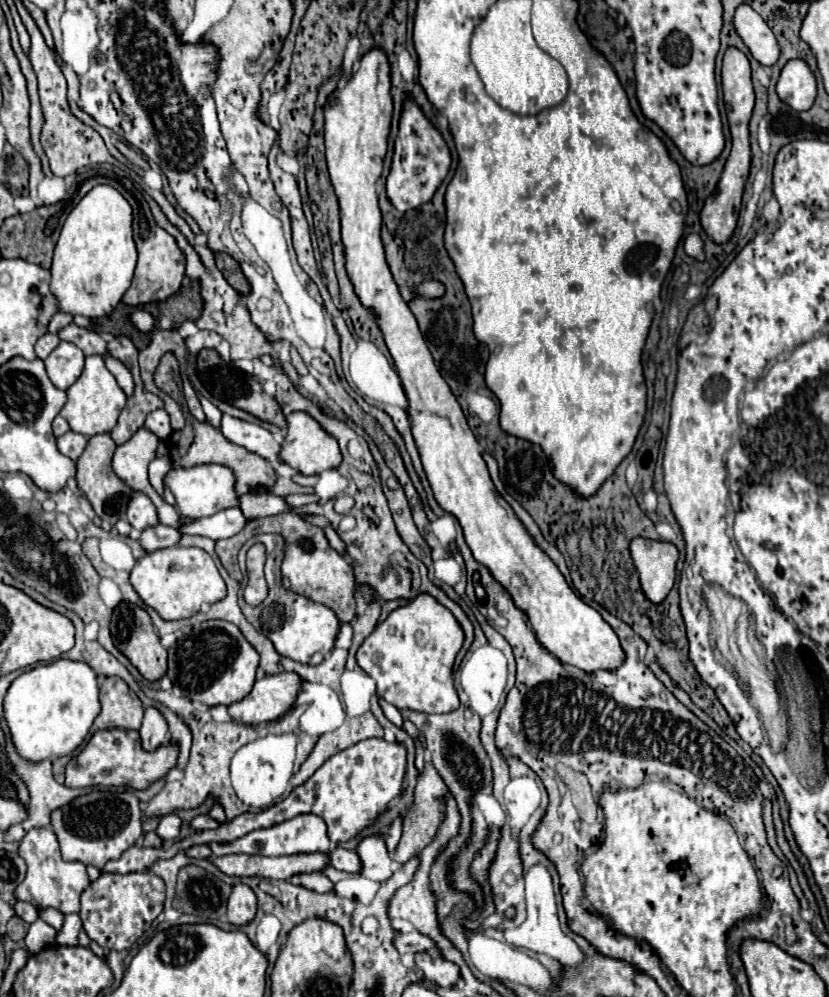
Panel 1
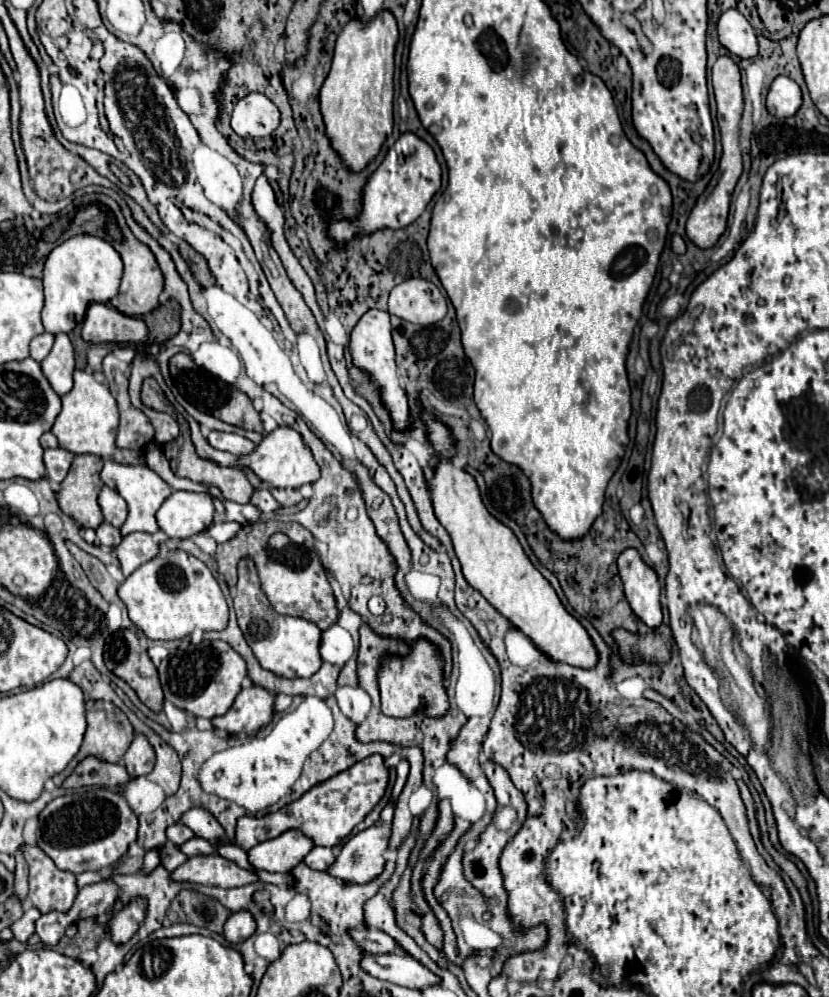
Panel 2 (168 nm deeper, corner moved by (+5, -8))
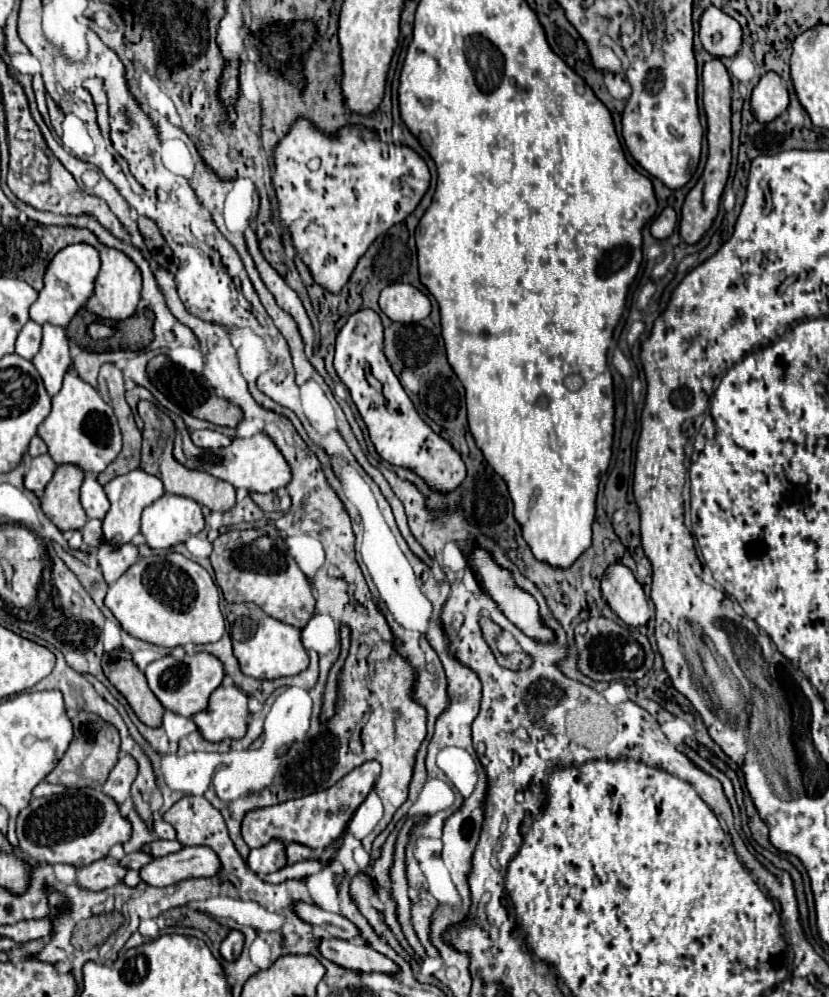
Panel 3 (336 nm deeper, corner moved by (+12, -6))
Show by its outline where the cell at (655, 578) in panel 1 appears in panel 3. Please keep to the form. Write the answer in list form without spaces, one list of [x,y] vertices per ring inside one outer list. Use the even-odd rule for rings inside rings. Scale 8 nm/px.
[[[610,565],[602,577],[602,597],[630,627],[648,623],[648,601],[634,573],[624,565]]]

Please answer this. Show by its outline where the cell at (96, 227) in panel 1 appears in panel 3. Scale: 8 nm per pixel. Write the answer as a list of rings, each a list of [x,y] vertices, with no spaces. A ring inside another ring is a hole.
[[[70,245],[64,247],[50,263],[46,277],[44,277],[44,289],[40,291],[38,299],[30,307],[30,319],[44,325],[44,323],[54,323],[66,327],[70,319],[76,315],[78,309],[84,307],[84,303],[90,299],[92,289],[94,289],[94,279],[100,269],[100,259],[94,247],[90,245]]]

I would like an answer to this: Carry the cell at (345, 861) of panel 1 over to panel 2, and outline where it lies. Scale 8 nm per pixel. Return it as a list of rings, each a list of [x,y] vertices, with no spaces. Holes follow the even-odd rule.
[[[313,847],[311,853],[305,857],[305,863],[311,869],[327,871],[335,863],[335,855],[333,855],[333,851],[329,847]]]

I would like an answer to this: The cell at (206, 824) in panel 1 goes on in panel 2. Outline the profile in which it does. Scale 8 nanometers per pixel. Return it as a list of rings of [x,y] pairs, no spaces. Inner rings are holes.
[[[175,823],[175,825],[171,825],[169,829],[167,829],[167,839],[171,841],[171,843],[175,843],[175,845],[183,845],[185,841],[189,841],[189,839],[193,839],[195,835],[191,833],[191,829],[187,829],[187,825],[183,825],[183,823]]]

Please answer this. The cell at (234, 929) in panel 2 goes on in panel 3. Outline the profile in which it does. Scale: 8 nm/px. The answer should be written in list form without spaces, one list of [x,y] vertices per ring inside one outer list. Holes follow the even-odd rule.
[[[230,931],[228,937],[222,941],[220,955],[226,961],[236,961],[240,957],[240,953],[242,953],[242,947],[244,947],[244,935],[240,931]]]

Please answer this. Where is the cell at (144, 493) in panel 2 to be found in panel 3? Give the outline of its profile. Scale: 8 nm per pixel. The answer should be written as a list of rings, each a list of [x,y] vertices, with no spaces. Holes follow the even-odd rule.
[[[134,469],[126,475],[112,479],[108,485],[104,485],[104,491],[108,495],[110,509],[108,509],[108,515],[102,519],[102,531],[104,531],[104,543],[108,543],[112,547],[120,547],[120,545],[128,543],[134,535],[138,535],[142,509],[164,495],[164,487],[160,483],[160,479],[154,475],[148,475],[140,469]]]

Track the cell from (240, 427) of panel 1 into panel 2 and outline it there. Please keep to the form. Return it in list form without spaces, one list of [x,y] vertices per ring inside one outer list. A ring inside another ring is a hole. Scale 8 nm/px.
[[[211,431],[207,441],[219,449],[219,451],[227,451],[233,455],[243,455],[243,453],[251,453],[251,449],[255,449],[255,443],[249,441],[247,437],[235,435],[235,433],[221,433],[221,431]]]

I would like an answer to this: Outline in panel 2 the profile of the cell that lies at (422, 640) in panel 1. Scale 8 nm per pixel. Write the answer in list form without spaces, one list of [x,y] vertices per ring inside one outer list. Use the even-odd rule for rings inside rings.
[[[427,637],[415,639],[415,645],[405,657],[385,653],[379,661],[377,683],[381,691],[381,711],[391,717],[411,717],[411,713],[425,713],[427,717],[443,717],[449,711],[449,699],[443,685],[443,655]]]

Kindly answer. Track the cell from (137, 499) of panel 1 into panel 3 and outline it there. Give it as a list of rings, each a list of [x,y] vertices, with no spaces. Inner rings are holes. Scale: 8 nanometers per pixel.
[[[85,473],[84,483],[82,483],[82,489],[80,489],[80,503],[84,507],[84,513],[90,519],[104,519],[110,503],[104,495],[102,485],[98,483],[96,474]]]

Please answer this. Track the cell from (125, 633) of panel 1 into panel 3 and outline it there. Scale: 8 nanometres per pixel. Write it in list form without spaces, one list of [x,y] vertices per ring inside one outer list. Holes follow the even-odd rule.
[[[124,649],[110,651],[102,659],[102,667],[108,681],[126,697],[136,717],[148,727],[160,727],[164,707],[156,695],[152,695],[144,673],[134,665],[130,655]]]

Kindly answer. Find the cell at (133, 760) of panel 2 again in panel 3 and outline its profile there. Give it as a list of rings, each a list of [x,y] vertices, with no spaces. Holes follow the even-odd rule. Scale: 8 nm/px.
[[[122,753],[116,767],[110,771],[110,777],[108,781],[104,783],[102,791],[116,803],[116,805],[122,805],[126,801],[126,797],[130,795],[130,787],[136,779],[136,771],[138,771],[138,765],[136,761]]]

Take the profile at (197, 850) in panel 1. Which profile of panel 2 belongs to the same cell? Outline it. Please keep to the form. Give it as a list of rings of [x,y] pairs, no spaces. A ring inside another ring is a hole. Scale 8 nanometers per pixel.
[[[167,841],[161,849],[161,863],[165,865],[167,871],[175,871],[179,865],[183,865],[189,857],[177,847],[177,845],[171,845],[171,841]]]

